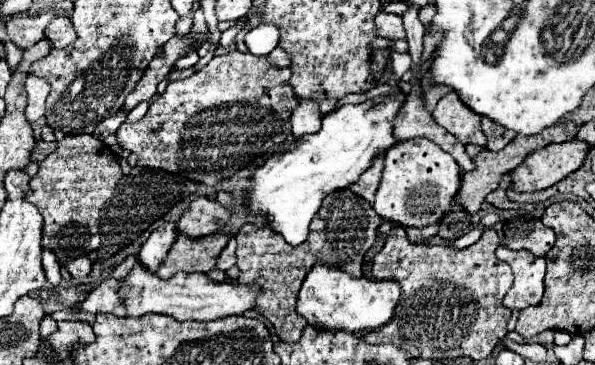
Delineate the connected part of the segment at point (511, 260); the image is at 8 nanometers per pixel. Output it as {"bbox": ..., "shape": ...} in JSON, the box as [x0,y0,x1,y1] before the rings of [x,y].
{"bbox":[497,247,545,309],"shape":[[[507,247],[497,249],[497,257],[511,265],[515,283],[503,299],[507,309],[525,309],[537,305],[543,297],[545,257],[535,257],[529,251],[511,251]]]}

